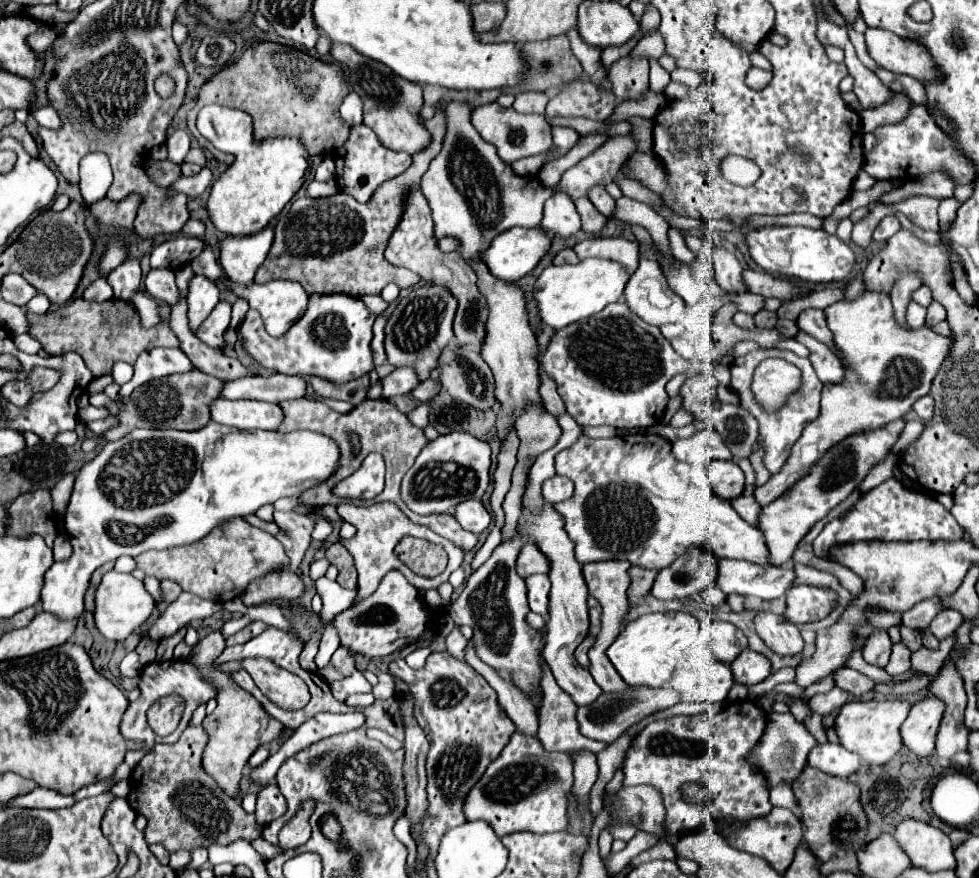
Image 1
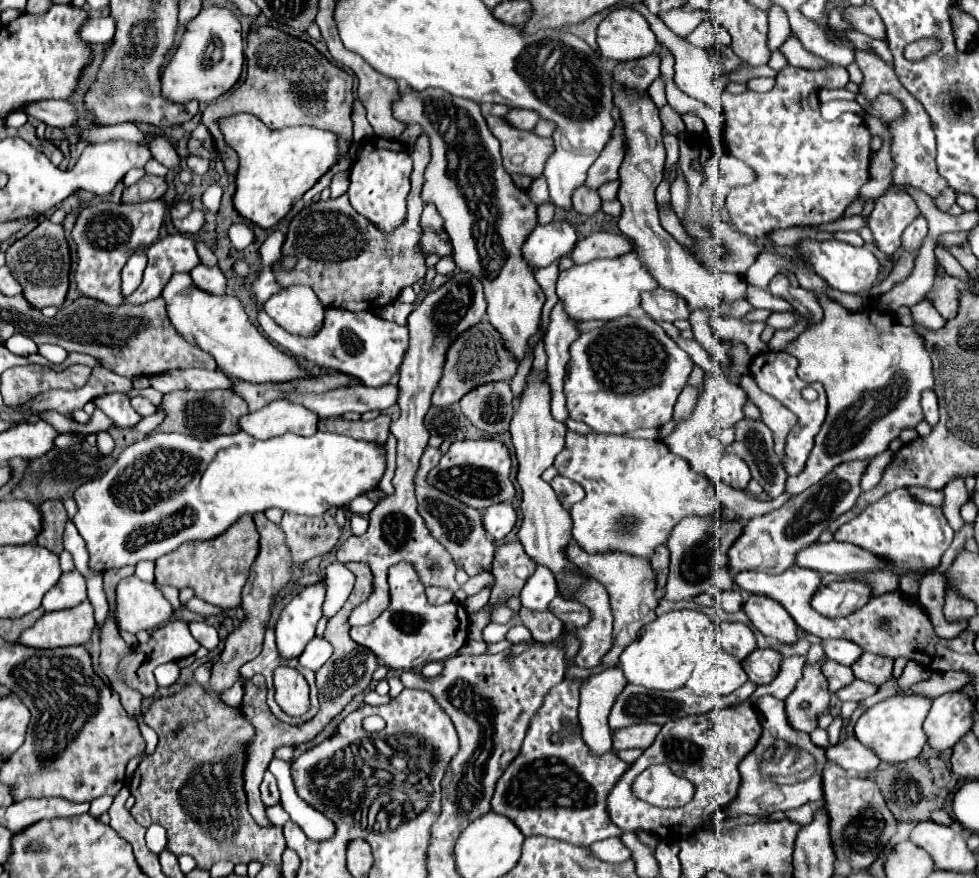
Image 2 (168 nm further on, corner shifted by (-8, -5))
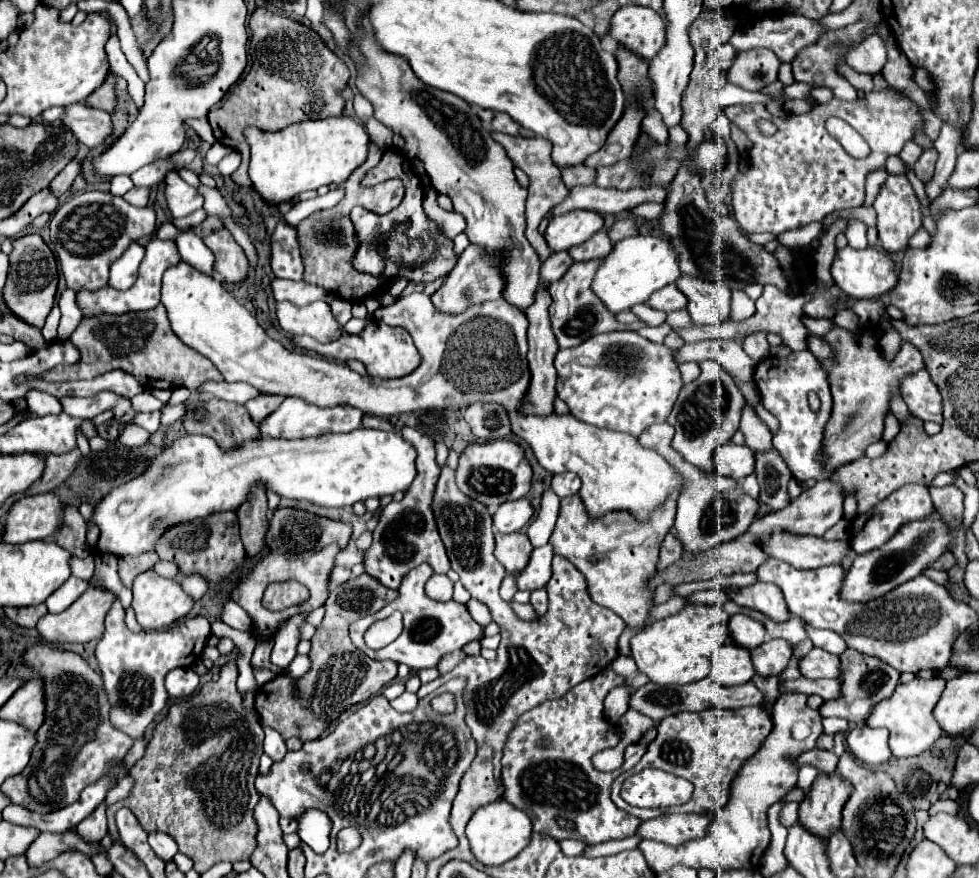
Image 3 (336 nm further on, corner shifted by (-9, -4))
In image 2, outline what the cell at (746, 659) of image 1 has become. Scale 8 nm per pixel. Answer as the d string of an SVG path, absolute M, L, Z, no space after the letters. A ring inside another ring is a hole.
M756 649L744 661L744 671L748 679L756 685L768 685L780 671L782 655L776 649Z

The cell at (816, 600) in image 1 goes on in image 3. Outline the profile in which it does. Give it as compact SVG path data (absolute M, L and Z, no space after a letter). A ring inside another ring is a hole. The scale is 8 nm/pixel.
M937 512L933 514L933 520L919 520L917 524L911 524L909 528L901 528L901 532L893 536L893 540L885 544L885 548L877 548L877 552L867 552L865 556L855 558L853 566L843 578L841 598L845 602L865 604L869 600L885 596L885 592L921 574L921 570L925 570L943 552L949 552L949 542L951 538Z

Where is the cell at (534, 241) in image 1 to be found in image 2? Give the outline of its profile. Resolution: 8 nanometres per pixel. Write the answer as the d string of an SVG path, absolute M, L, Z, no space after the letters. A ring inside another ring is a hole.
M552 221L536 227L524 243L524 259L530 267L546 267L556 259L568 255L578 241L576 225L572 221Z

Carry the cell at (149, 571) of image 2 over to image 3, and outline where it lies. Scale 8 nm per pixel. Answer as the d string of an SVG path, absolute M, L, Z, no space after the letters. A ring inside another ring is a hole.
M159 560L153 570L159 574L159 576L165 576L165 578L177 578L177 566L171 564L171 562L165 562L165 560Z

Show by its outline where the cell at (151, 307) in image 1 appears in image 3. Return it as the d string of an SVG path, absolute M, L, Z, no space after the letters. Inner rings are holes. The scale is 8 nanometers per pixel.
M83 192L67 198L55 212L51 220L51 248L59 260L61 272L65 276L67 288L79 292L97 292L109 282L109 268L133 242L143 236L151 236L157 230L155 210L145 206L137 208L121 196L109 192ZM65 244L81 244L83 254L73 254ZM89 244L89 246L87 246Z

